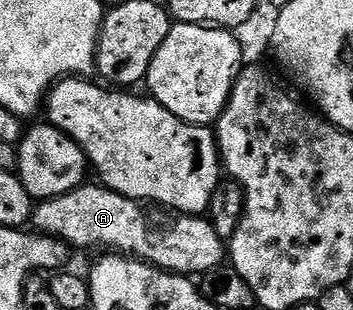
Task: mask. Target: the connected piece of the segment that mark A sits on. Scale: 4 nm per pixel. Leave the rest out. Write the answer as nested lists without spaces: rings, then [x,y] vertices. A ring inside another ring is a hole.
[[[83,183],[78,187],[68,188],[67,193],[60,197],[51,197],[34,206],[33,225],[36,225],[40,234],[51,239],[58,239],[68,246],[76,245],[79,249],[103,249],[99,251],[114,251],[116,254],[132,258],[136,261],[146,261],[157,269],[166,269],[169,273],[180,275],[202,275],[220,268],[225,261],[225,242],[213,231],[210,220],[203,215],[179,215],[172,225],[164,229],[147,229],[147,213],[138,201],[130,201],[128,197],[122,197],[112,189],[102,184]]]

